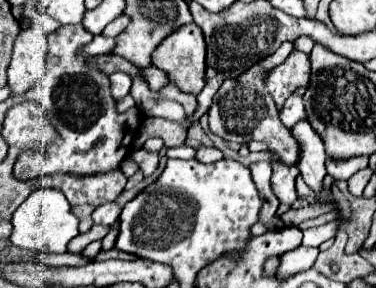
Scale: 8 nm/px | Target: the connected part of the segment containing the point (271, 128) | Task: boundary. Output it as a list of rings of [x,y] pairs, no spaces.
[[[284,43],[274,55],[262,59],[260,63],[250,67],[240,77],[226,79],[220,85],[220,89],[216,91],[214,101],[208,109],[210,131],[214,135],[218,135],[226,141],[234,141],[234,143],[250,143],[254,139],[264,141],[264,143],[268,143],[268,149],[278,153],[286,165],[296,165],[296,159],[300,159],[300,145],[292,137],[290,129],[280,123],[278,109],[274,105],[272,95],[268,93],[268,89],[264,85],[264,79],[266,79],[266,73],[270,73],[274,67],[278,67],[292,53],[292,49],[294,49],[292,43]]]

